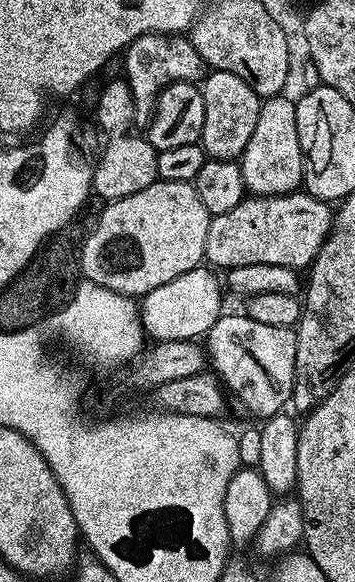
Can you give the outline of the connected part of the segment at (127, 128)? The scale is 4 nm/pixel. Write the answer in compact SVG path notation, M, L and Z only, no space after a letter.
M122 77L104 84L95 102L95 118L107 139L103 142L103 151L97 154L95 175L91 181L94 193L100 194L103 200L114 200L133 196L133 192L141 192L141 188L149 188L149 184L159 178L157 151L136 127L133 92Z

